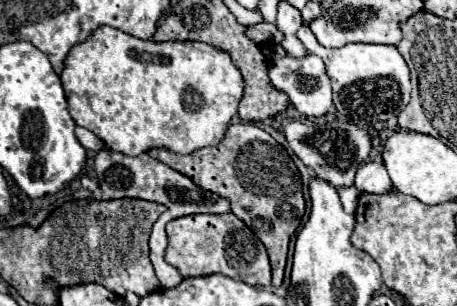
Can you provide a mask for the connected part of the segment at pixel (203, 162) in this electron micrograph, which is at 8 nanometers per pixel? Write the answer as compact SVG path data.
M240 123L230 125L224 139L214 147L204 147L190 155L178 155L168 149L150 149L148 155L190 177L200 189L228 199L230 211L264 243L272 265L272 285L282 285L288 243L300 225L306 201L302 195L300 173L286 149L278 145L274 137L252 123Z

